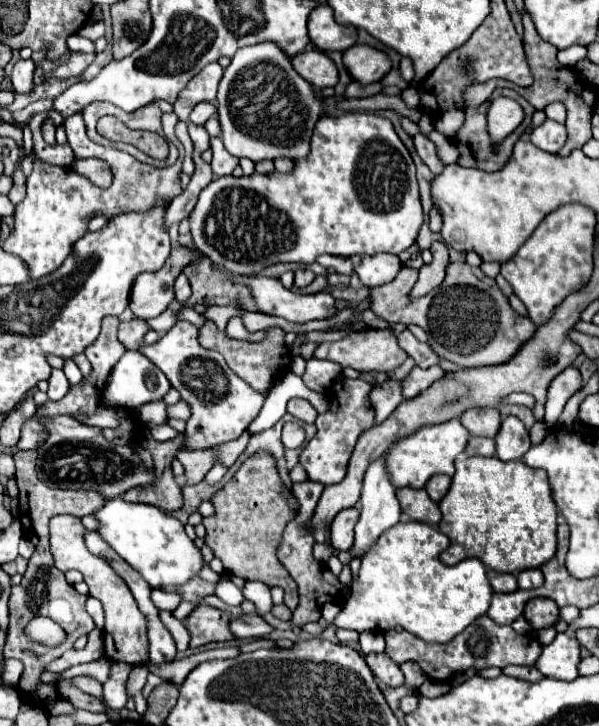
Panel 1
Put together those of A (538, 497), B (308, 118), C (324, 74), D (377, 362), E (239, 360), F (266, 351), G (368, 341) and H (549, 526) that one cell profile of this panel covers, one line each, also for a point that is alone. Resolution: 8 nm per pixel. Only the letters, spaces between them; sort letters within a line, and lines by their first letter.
A H
B
C
D G
E F

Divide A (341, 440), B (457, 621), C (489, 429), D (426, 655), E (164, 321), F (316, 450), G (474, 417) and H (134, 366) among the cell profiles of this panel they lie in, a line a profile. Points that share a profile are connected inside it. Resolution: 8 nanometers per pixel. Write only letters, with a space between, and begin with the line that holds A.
A F
B
C G
D
E
H

